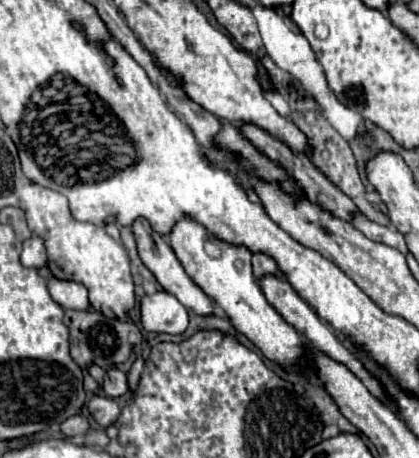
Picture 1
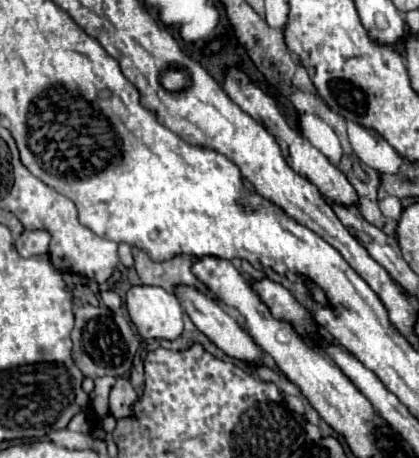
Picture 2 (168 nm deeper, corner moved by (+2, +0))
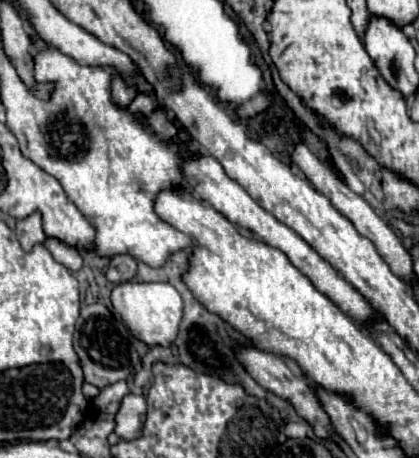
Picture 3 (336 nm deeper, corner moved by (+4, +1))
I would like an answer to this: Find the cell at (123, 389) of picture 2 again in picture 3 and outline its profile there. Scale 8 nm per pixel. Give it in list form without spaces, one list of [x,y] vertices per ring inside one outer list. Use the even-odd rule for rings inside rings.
[[[128,394],[124,396],[120,410],[116,414],[116,434],[122,440],[134,440],[140,438],[142,426],[144,426],[144,396],[142,394]]]

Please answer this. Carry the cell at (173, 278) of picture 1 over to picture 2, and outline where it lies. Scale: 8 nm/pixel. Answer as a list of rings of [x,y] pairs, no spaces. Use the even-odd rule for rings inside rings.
[[[176,285],[176,291],[174,295],[180,299],[180,305],[182,309],[188,313],[188,317],[192,319],[192,323],[216,345],[220,347],[226,355],[234,357],[234,359],[240,359],[240,361],[246,361],[248,365],[260,365],[262,363],[262,355],[260,355],[260,347],[252,341],[252,337],[236,323],[236,319],[232,319],[224,307],[212,297],[212,295],[206,295],[202,291],[198,291],[196,287],[190,287],[190,285]]]

